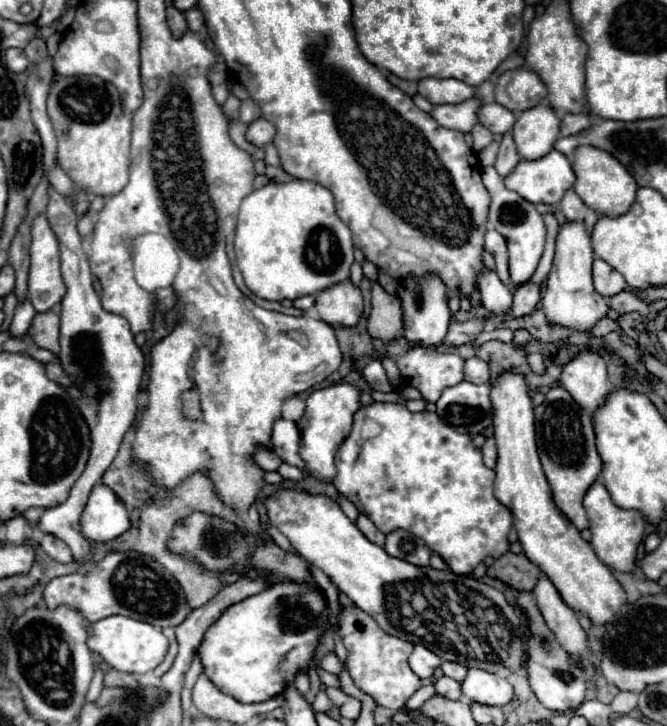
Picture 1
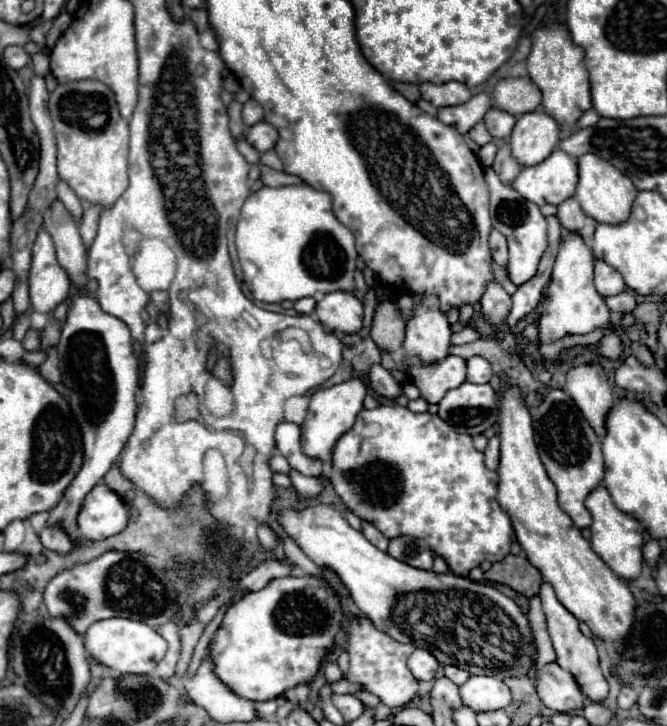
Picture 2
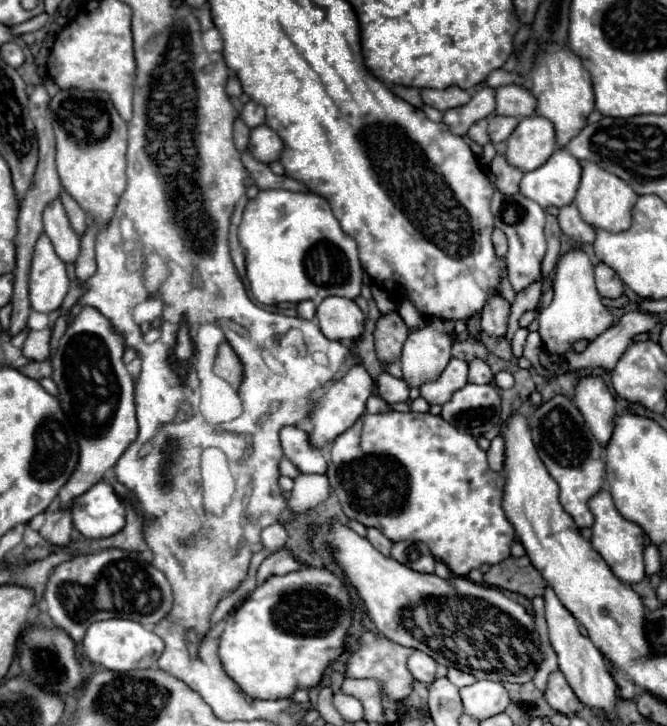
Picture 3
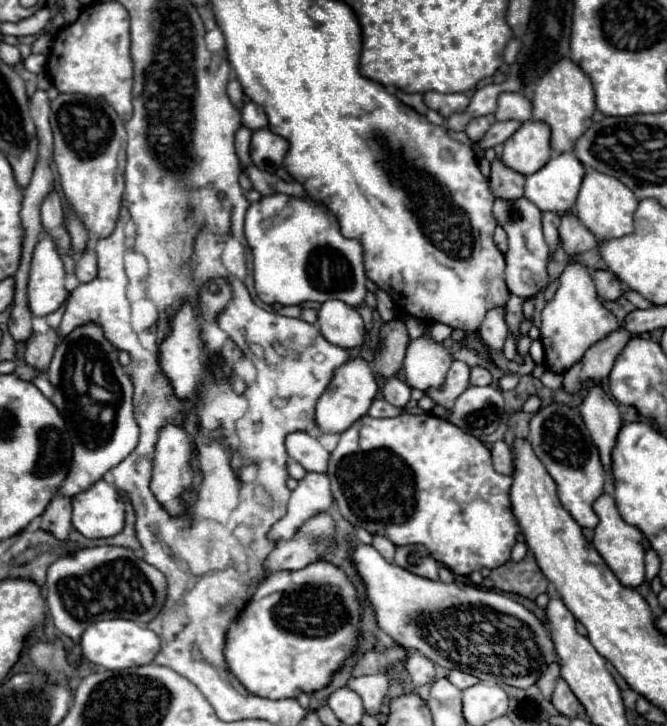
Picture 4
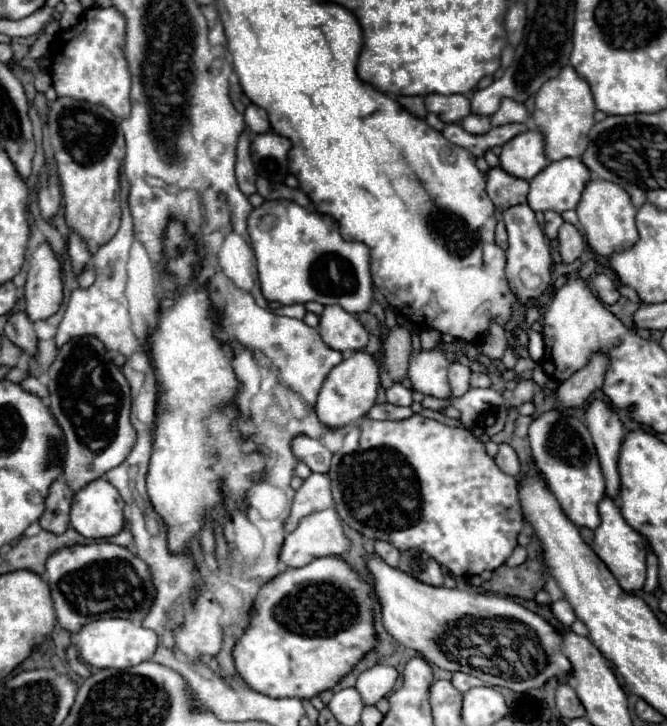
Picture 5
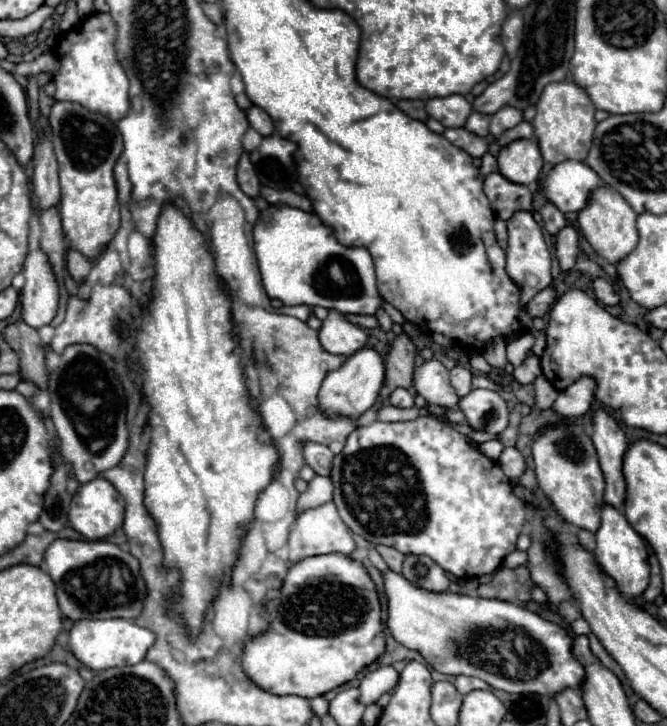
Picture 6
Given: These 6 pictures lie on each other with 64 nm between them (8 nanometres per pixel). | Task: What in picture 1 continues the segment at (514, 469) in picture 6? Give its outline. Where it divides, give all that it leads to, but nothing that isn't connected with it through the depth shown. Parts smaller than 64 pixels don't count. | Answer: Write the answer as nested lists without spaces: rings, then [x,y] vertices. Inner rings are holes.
[[[488,438],[484,448],[482,448],[482,454],[484,454],[484,464],[488,468],[494,468],[496,466],[496,442],[494,438]]]

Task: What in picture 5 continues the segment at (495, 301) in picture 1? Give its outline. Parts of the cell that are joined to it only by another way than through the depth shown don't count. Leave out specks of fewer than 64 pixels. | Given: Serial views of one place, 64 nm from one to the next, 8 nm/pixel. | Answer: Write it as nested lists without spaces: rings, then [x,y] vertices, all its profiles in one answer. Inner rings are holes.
[[[492,322],[490,330],[482,338],[482,354],[486,354],[490,360],[498,362],[498,360],[502,360],[506,348],[508,348],[506,332],[502,330],[502,326],[498,326],[496,322]]]

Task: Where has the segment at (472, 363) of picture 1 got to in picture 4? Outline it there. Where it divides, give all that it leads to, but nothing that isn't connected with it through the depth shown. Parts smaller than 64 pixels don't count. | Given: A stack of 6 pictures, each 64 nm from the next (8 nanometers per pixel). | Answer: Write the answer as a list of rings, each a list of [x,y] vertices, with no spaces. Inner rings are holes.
[[[480,366],[472,368],[472,372],[470,372],[470,384],[472,386],[488,386],[490,382],[492,382],[492,376],[486,368],[480,368]]]

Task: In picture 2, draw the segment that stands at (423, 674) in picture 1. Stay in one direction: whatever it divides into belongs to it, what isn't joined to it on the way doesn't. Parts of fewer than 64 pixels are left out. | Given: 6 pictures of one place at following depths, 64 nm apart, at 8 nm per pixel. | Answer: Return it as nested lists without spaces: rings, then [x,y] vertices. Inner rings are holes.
[[[416,648],[412,652],[412,656],[408,658],[408,668],[414,674],[416,680],[434,680],[436,668],[438,668],[438,660],[422,648]]]

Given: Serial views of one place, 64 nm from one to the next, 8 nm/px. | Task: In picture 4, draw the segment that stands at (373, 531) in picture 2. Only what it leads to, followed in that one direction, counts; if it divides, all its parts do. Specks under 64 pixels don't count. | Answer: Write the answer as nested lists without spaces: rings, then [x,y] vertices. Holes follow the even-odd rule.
[[[374,536],[372,546],[374,546],[388,562],[394,562],[394,550],[396,550],[396,546],[394,546],[388,538],[384,538],[384,536]]]

